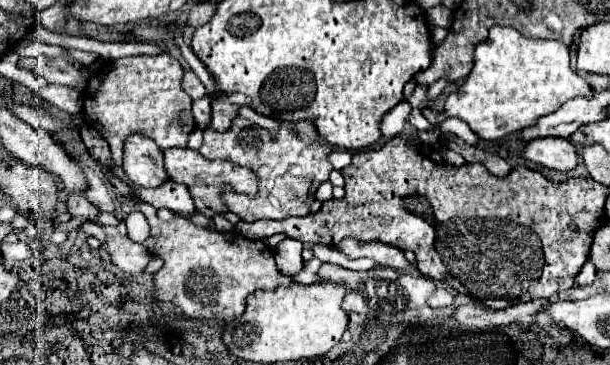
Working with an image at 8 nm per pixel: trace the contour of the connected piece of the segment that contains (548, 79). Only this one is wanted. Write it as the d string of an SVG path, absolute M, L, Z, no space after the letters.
M496 25L490 29L488 39L476 47L474 69L464 81L464 85L448 95L444 105L444 115L466 121L480 139L494 141L510 133L522 131L524 127L532 127L540 117L556 111L562 103L578 95L592 97L592 89L582 77L578 77L570 69L570 53L564 43L556 43L548 39L524 39L516 29Z

